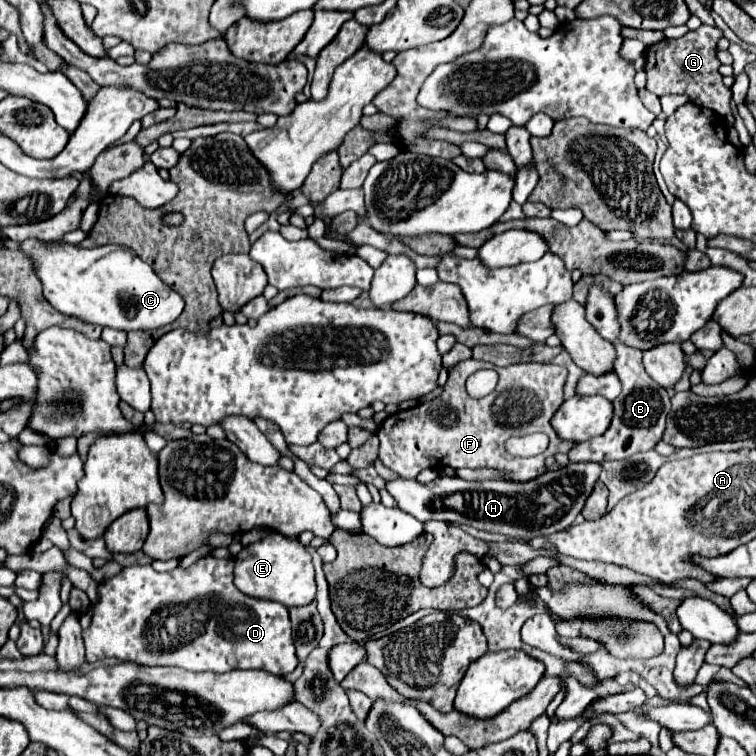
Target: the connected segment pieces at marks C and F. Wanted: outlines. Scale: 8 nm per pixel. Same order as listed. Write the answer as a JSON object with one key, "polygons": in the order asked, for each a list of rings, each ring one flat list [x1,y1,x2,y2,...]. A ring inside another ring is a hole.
{"polygons":[[[36,238,20,242,18,250,32,262,34,274,42,282,44,298,62,314,76,316,88,324,118,330,156,330,174,322,184,302,170,290,154,270,122,246,78,248,68,242,46,244]],[[464,360,448,370,448,382,440,396,426,400,414,408,398,410,388,416,380,428,380,460,386,468,394,470,398,476,416,478,424,468,440,470,444,466,452,468,492,468,510,472,512,482,530,482,542,476,548,468,544,460,556,452,568,452,574,442,558,438,550,420,564,402,564,384,568,370,556,364,512,364,498,368,490,362],[490,368,498,372,498,384,494,392,484,398,470,398,464,382,476,370],[534,432,544,432,550,438,546,452,530,458,512,456,506,450,506,440,512,436,526,436]]]}

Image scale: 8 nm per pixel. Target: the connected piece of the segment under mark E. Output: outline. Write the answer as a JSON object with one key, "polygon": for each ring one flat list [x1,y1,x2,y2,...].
{"polygon":[[272,532,266,538,246,546,236,556,234,584,246,596,260,598,260,600,274,600,284,604,286,608,306,606,314,600,316,594,314,566,304,544,298,538,288,538,278,532]]}

